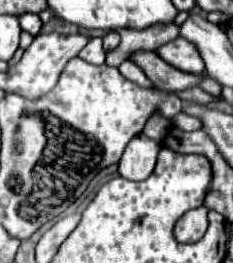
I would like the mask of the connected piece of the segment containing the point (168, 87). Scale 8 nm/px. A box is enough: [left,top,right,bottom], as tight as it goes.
[129,50,200,92]

